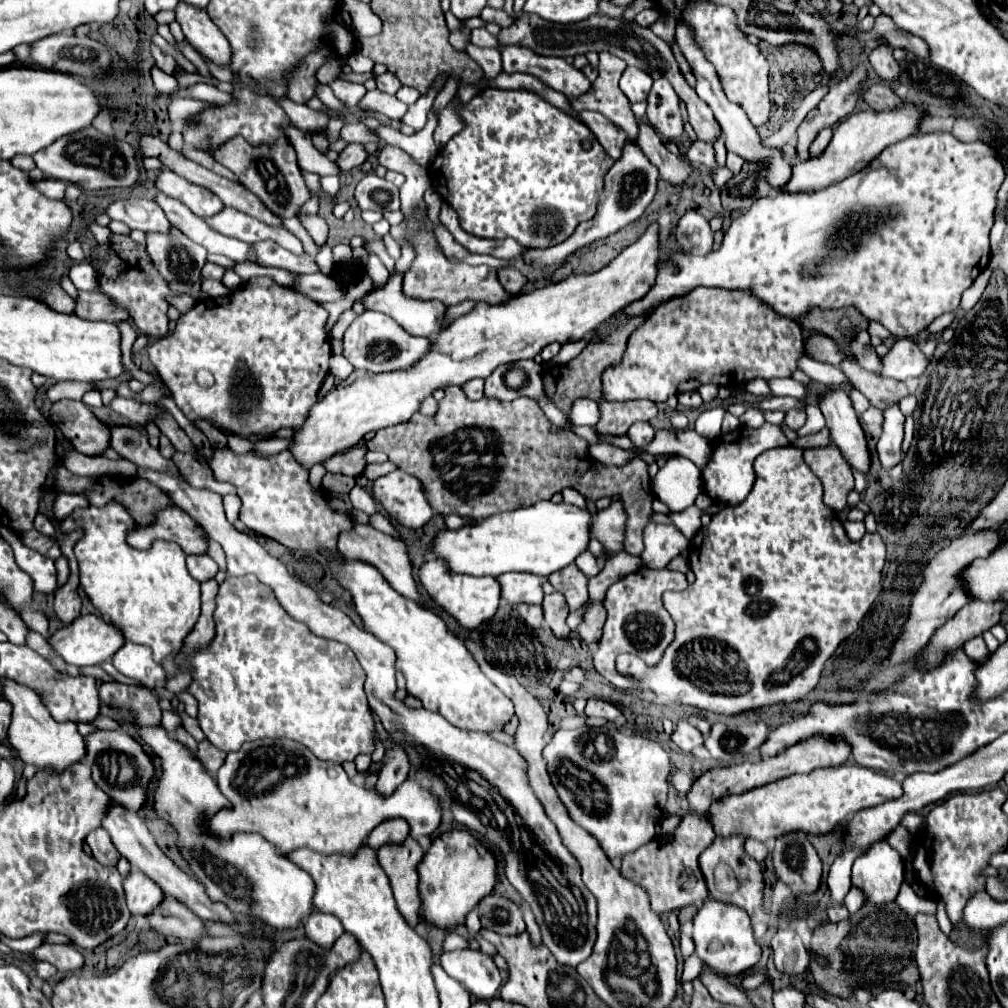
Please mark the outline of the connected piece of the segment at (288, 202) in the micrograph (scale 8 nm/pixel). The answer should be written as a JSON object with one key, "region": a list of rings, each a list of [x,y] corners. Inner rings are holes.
{"region":[[[231,140],[231,144],[225,144],[223,152],[219,152],[219,156],[213,158],[227,166],[239,178],[239,182],[247,190],[257,194],[263,200],[263,204],[267,204],[267,208],[275,212],[275,216],[279,218],[297,216],[299,208],[311,198],[309,190],[303,184],[303,178],[299,176],[297,156],[289,140],[281,140],[279,144],[275,144],[275,148],[251,148],[245,140]]]}

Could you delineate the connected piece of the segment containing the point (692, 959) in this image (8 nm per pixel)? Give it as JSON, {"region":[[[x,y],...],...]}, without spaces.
{"region":[[[693,954],[693,956],[689,956],[687,960],[685,960],[685,970],[683,970],[681,978],[680,978],[680,983],[684,983],[688,980],[695,980],[697,976],[699,976],[699,972],[703,970],[703,962]]]}

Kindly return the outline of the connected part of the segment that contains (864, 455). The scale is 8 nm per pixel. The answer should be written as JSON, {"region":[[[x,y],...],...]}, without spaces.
{"region":[[[833,390],[819,402],[819,408],[827,420],[831,442],[837,444],[851,468],[867,474],[871,468],[871,452],[849,396],[843,390]]]}

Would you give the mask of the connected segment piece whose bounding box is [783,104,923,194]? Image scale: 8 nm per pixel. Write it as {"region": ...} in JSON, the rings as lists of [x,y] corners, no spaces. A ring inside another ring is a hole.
{"region":[[[905,104],[903,108],[897,108],[891,112],[865,110],[865,112],[847,116],[845,120],[841,120],[835,126],[833,138],[831,138],[829,146],[825,148],[825,152],[821,152],[819,156],[809,156],[807,160],[797,160],[791,166],[793,172],[791,172],[789,182],[783,186],[783,192],[789,192],[789,194],[815,192],[815,190],[823,190],[827,186],[833,186],[833,184],[845,180],[847,176],[851,176],[851,174],[859,172],[863,166],[867,166],[871,162],[871,158],[875,158],[883,148],[911,136],[911,134],[917,134],[921,114],[923,114],[921,106]]]}

